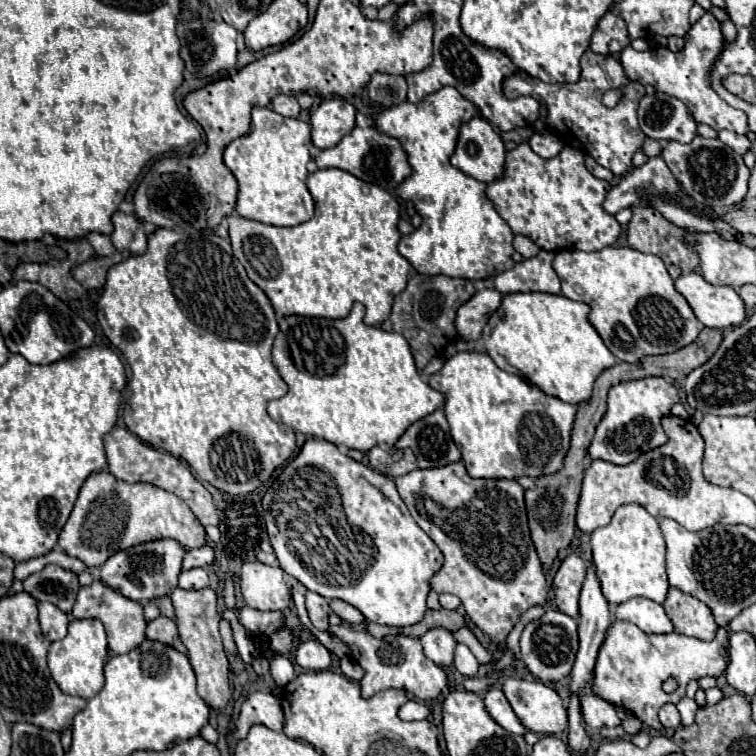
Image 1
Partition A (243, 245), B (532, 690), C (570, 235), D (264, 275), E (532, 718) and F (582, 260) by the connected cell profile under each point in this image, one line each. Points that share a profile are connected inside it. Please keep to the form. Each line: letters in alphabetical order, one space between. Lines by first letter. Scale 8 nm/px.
A D
B E
C
F

